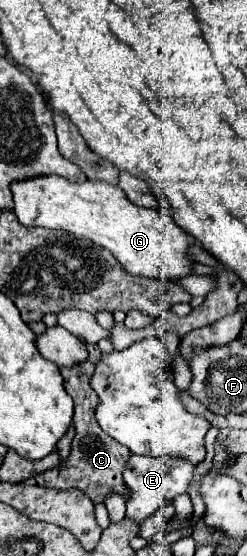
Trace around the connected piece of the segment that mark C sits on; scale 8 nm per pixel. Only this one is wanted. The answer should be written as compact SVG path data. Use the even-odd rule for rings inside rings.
M90 344L88 350L88 358L72 368L60 368L60 374L64 378L64 388L66 392L72 396L74 400L74 426L76 426L76 436L72 440L72 452L68 462L62 468L52 468L46 470L38 476L34 476L38 486L44 488L56 488L56 490L68 490L68 488L78 488L84 494L88 494L92 498L92 502L104 502L104 496L108 492L120 492L124 498L130 496L124 480L122 480L122 466L124 460L130 456L128 448L124 448L122 444L116 444L116 440L112 440L112 436L108 436L94 412L96 412L96 394L92 392L92 388L88 388L88 376L92 374L92 364L100 358L100 348L96 344Z

